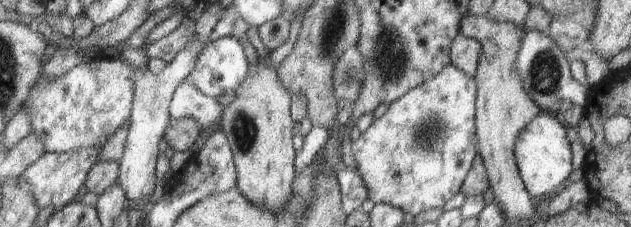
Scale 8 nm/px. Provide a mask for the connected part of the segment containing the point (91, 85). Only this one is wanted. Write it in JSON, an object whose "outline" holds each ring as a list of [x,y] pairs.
{"outline":[[[100,55],[89,62],[81,62],[59,78],[40,76],[30,86],[24,106],[29,110],[32,132],[41,140],[43,150],[63,154],[69,150],[103,147],[130,118],[135,86],[133,76],[135,70],[127,62]]]}

